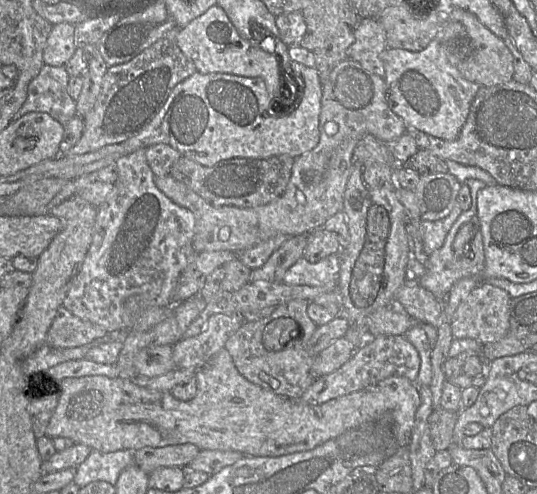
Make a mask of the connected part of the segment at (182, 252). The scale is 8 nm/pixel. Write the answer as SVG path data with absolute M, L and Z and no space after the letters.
M146 148L138 149L128 155L120 157L116 161L116 166L118 176L114 183L114 188L105 201L96 207L97 215L92 243L86 253L81 269L73 279L63 301L63 306L74 316L105 328L108 334L123 333L122 306L124 301L130 296L137 295L143 306L172 306L172 293L176 287L178 279L196 256L192 244L195 229L194 215L188 209L175 204L156 187L155 175L147 163Z

